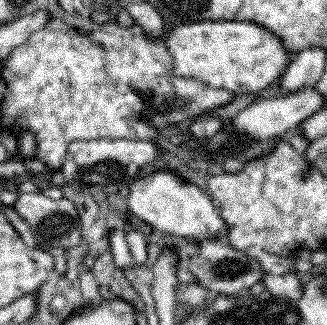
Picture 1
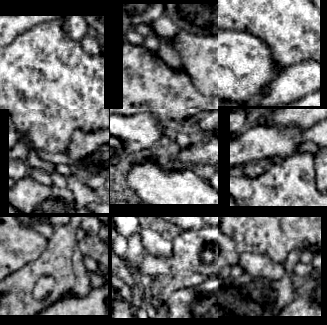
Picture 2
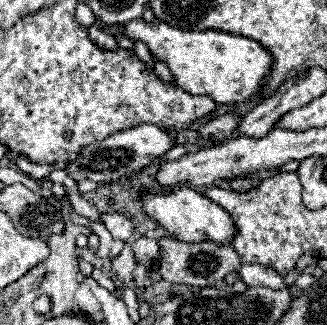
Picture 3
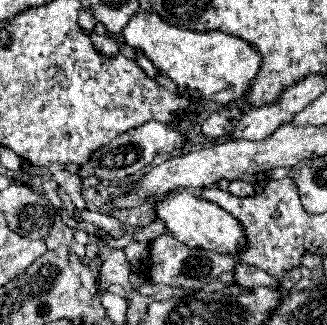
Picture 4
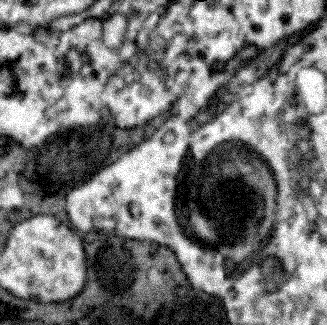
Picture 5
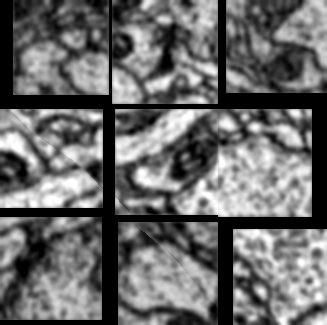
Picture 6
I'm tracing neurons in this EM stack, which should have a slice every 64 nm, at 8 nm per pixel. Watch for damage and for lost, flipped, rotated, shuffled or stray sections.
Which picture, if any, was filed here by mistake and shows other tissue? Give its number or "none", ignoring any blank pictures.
5

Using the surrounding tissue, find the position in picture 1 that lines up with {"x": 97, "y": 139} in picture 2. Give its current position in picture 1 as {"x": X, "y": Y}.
{"x": 98, "y": 155}

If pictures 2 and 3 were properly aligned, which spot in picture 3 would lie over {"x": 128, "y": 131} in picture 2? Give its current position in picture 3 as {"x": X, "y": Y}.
{"x": 127, "y": 144}

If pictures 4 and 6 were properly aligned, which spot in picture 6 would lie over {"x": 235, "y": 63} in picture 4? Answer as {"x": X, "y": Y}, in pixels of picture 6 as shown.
{"x": 125, "y": 284}

